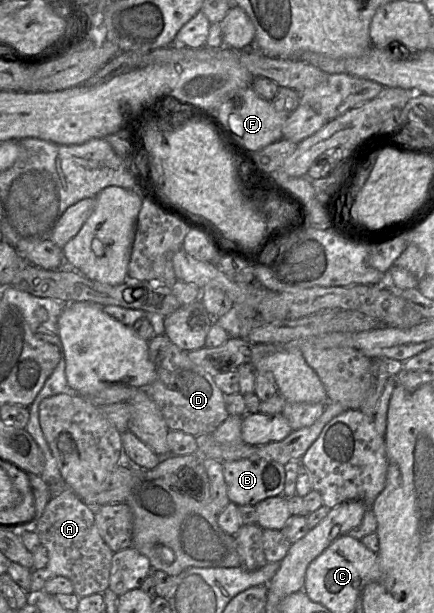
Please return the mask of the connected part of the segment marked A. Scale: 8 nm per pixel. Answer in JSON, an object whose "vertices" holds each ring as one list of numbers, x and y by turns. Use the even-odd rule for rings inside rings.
{"vertices":[[65,490,57,496,51,497,33,529,39,537,40,544,47,550,49,560,44,568,32,570,29,592,43,590,46,581,55,576,68,578,78,597,86,597,94,593,102,594,109,588,111,561,114,553,99,534,94,518,94,508,89,508,75,493]]}

